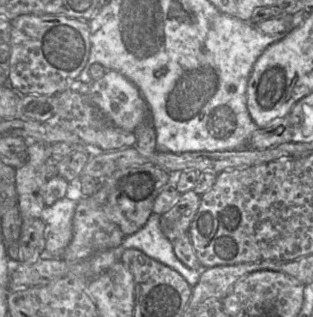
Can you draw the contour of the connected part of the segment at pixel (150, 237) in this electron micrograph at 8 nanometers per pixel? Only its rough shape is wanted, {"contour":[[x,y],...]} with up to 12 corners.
{"contour":[[152,213],[121,247],[138,249],[180,273],[192,288],[201,270],[176,257],[171,241]]}

